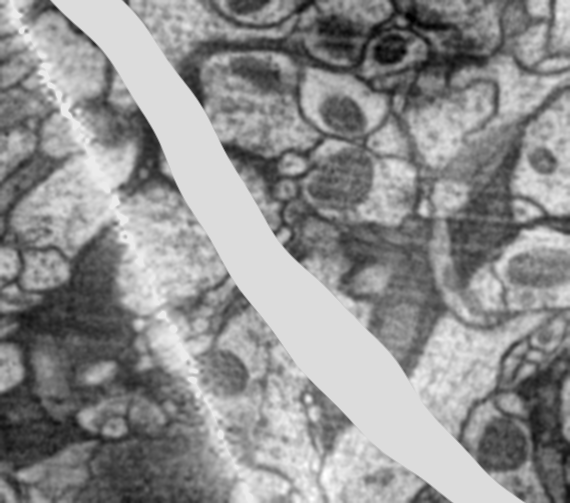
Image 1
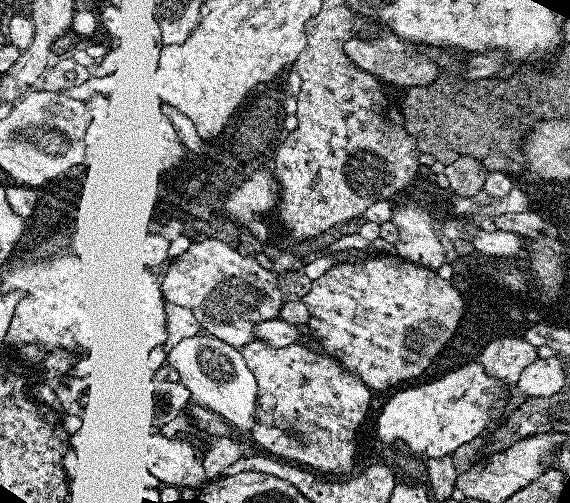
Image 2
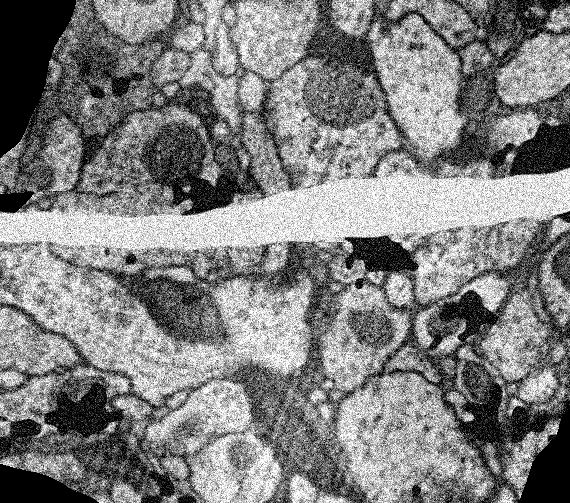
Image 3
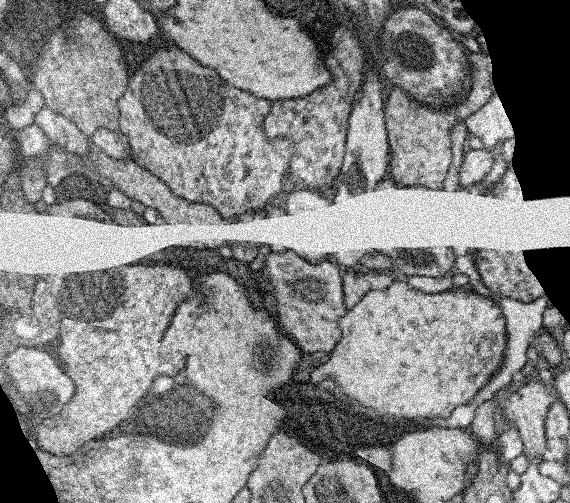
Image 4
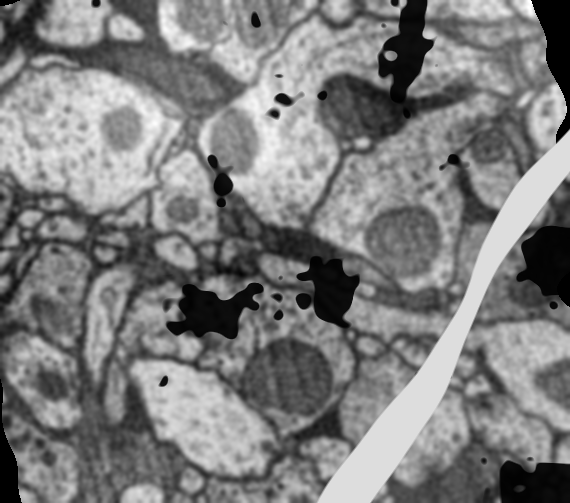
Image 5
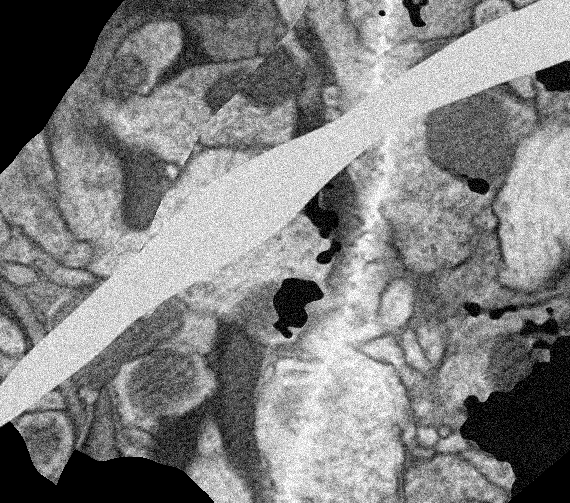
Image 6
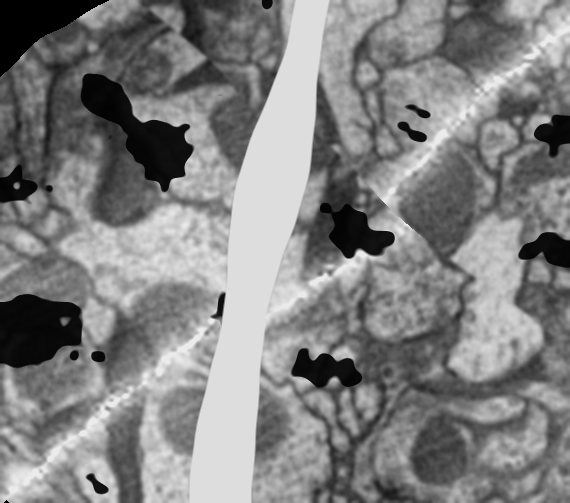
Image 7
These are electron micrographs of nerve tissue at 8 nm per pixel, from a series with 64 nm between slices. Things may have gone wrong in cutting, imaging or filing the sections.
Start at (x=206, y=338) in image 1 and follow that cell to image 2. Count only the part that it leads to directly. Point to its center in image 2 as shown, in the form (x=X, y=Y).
(x=378, y=212)

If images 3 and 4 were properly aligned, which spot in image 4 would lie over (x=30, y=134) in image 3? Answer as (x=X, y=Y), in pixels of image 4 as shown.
(x=4, y=380)

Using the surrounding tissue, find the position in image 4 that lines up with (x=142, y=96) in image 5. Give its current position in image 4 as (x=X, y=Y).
(x=358, y=399)

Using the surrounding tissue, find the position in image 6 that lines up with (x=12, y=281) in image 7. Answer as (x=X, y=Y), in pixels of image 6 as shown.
(x=64, y=310)

